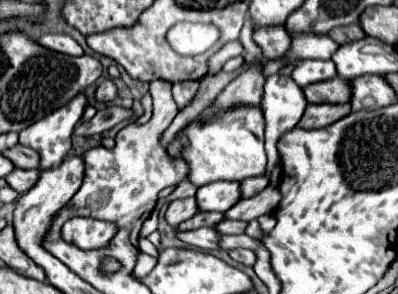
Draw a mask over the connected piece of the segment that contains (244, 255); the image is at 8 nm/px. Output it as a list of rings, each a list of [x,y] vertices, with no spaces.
[[[239,248],[239,250],[229,250],[227,254],[229,254],[235,262],[241,262],[241,264],[245,264],[245,266],[253,266],[253,264],[255,264],[255,254],[251,254],[249,250]]]

